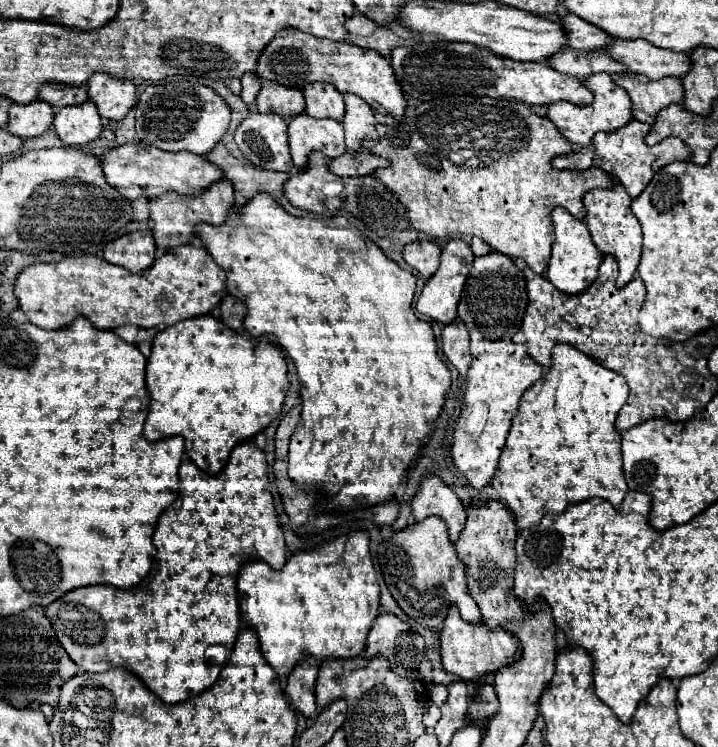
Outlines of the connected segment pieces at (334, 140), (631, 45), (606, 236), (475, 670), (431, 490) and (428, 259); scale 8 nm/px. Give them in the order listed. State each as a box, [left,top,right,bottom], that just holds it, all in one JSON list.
[[288,112,346,168],[606,38,688,80],[584,178,642,286],[440,606,518,682],[412,474,466,542],[404,240,440,280]]

